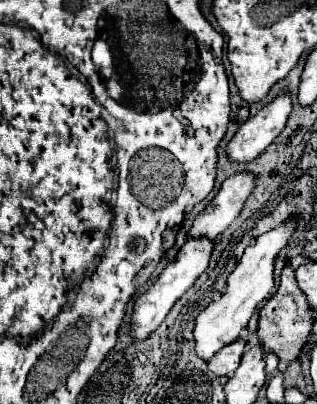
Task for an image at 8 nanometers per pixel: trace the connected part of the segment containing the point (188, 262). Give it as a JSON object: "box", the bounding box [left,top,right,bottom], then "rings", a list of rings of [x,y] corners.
{"box":[132,238,216,340],"rings":[[[188,238],[186,240],[186,244],[178,250],[178,254],[176,254],[176,258],[164,268],[164,272],[160,274],[160,278],[156,280],[156,284],[146,292],[146,294],[142,294],[138,300],[136,300],[136,304],[134,304],[134,314],[132,314],[132,336],[134,338],[138,338],[138,340],[142,340],[142,338],[146,338],[150,332],[154,332],[160,324],[162,324],[162,320],[166,318],[166,314],[170,312],[170,308],[176,304],[176,300],[186,292],[186,290],[190,290],[192,286],[194,286],[194,282],[198,280],[198,276],[202,274],[202,272],[206,272],[206,268],[208,268],[208,262],[210,262],[210,256],[212,256],[212,252],[214,252],[214,246],[216,246],[216,242],[212,242],[210,238]]]}

